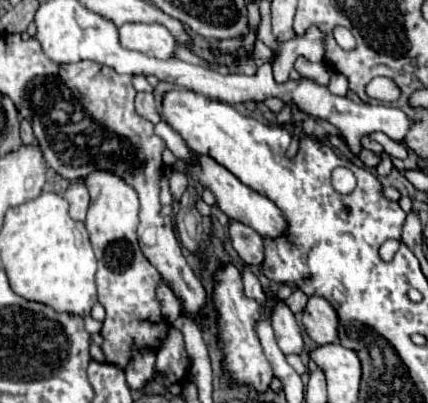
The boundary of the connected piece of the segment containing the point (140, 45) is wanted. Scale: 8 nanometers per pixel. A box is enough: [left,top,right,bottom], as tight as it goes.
[118,24,176,60]

